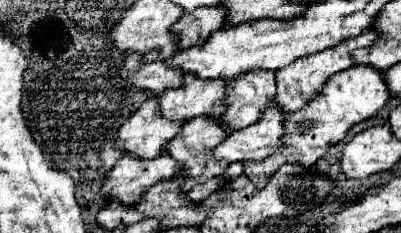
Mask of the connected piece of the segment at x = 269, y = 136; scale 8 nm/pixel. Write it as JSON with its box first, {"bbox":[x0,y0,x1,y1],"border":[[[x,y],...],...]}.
{"bbox":[213,107,285,163],"border":[[[265,107],[257,123],[229,133],[227,139],[213,149],[213,157],[227,163],[243,159],[259,161],[269,157],[281,143],[283,119],[285,113],[277,111],[277,107]]]}

